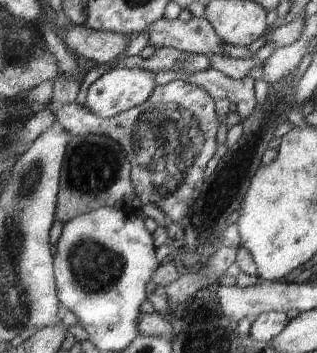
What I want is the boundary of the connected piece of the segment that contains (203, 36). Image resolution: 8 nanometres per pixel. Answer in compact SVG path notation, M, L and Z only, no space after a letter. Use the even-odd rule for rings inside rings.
M162 17L149 24L142 33L148 34L148 46L156 49L172 46L187 53L226 55L224 42L218 38L216 31L205 18L194 17L186 22L180 18L171 21Z

